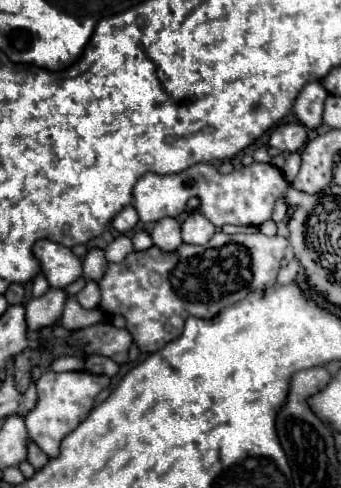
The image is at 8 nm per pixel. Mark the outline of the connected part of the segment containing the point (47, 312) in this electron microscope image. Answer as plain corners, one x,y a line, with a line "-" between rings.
49,288
43,296
33,298
25,308
27,308
27,326
29,330
41,330
43,326
51,326
63,312
63,292
61,288

